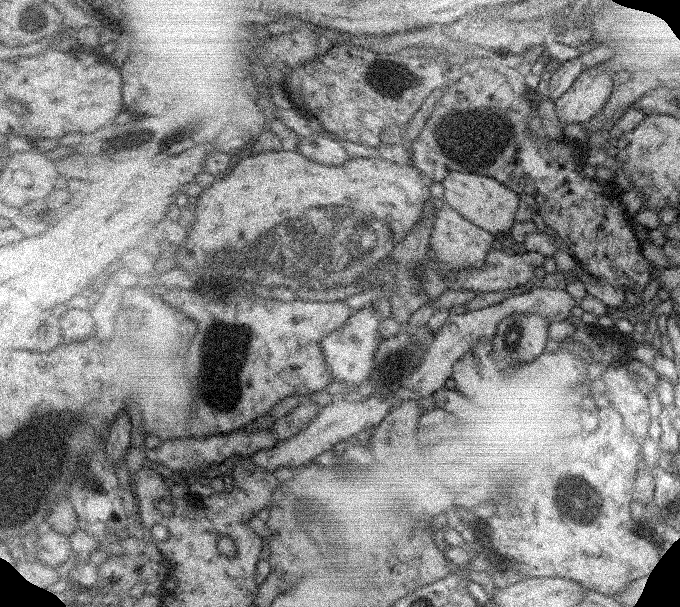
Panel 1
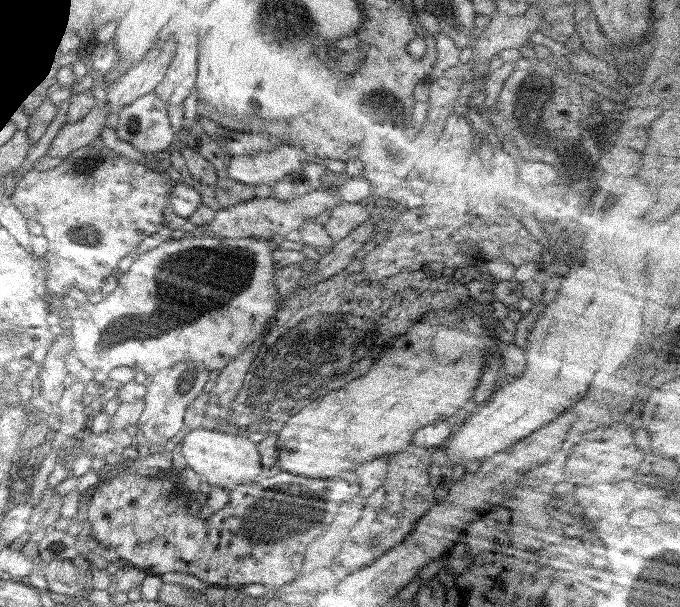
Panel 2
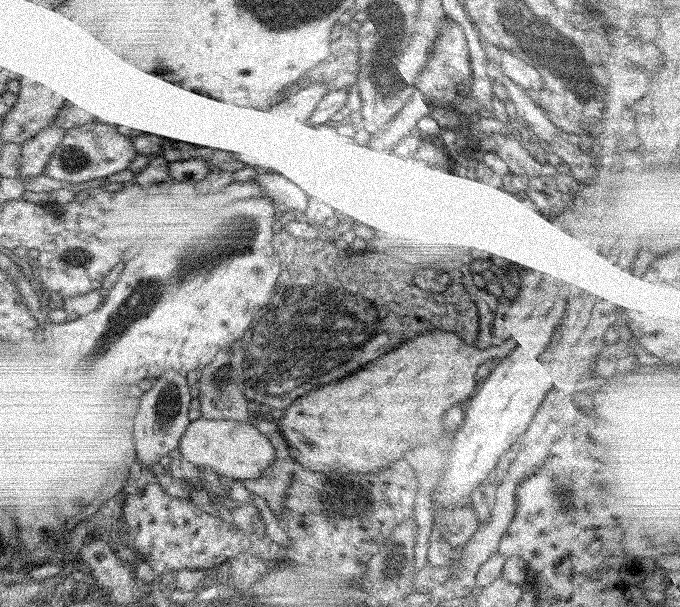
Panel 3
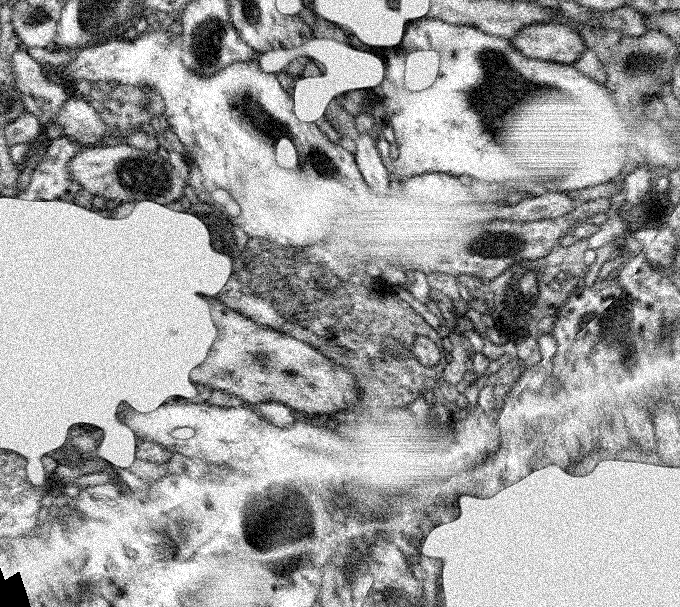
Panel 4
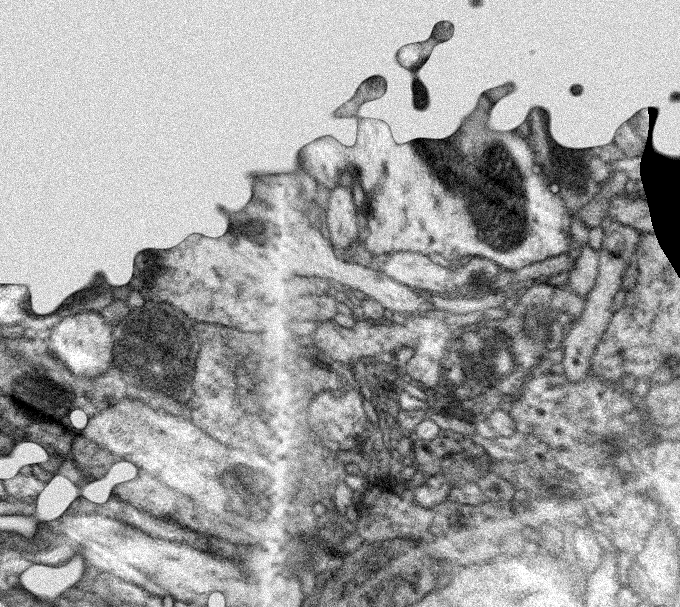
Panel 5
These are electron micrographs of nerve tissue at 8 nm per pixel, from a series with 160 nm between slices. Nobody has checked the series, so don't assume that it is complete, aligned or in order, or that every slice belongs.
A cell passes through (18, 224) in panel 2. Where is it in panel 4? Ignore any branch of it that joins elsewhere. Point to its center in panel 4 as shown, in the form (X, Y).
(258, 159)

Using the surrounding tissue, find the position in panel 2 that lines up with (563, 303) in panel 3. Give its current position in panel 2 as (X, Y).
(588, 383)

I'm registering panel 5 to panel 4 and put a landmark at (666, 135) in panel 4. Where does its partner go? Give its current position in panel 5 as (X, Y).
(601, 182)

